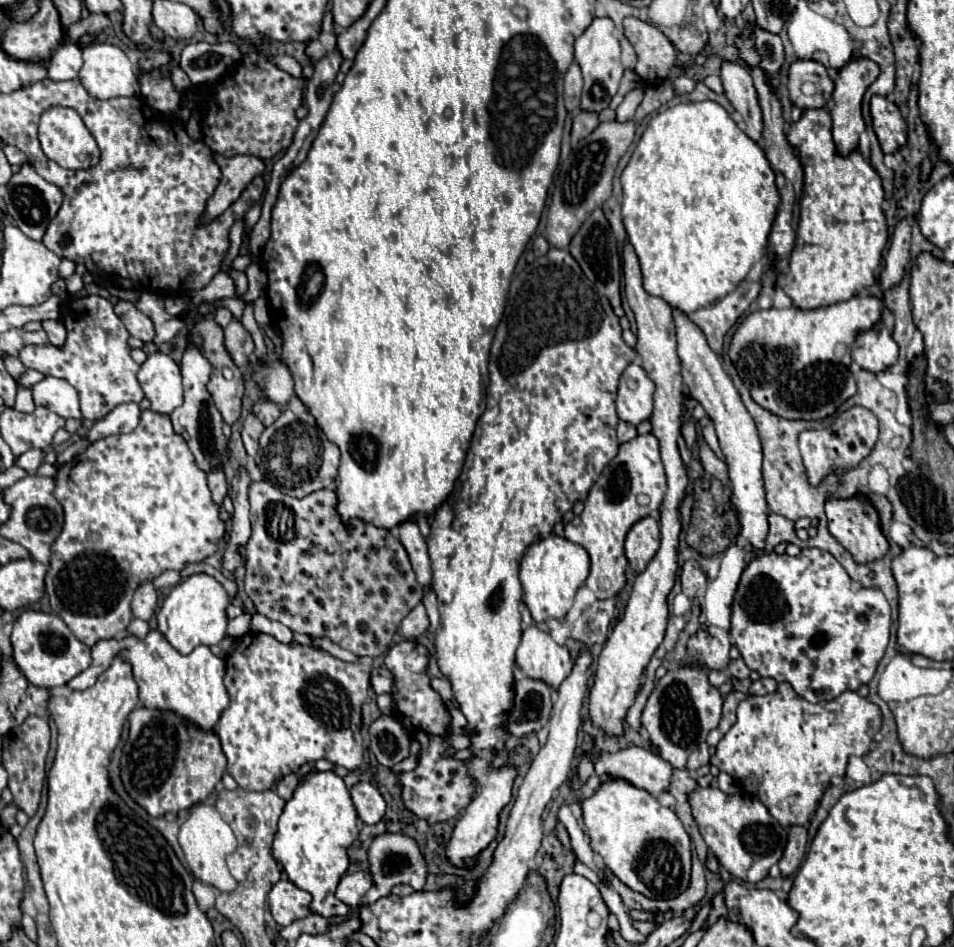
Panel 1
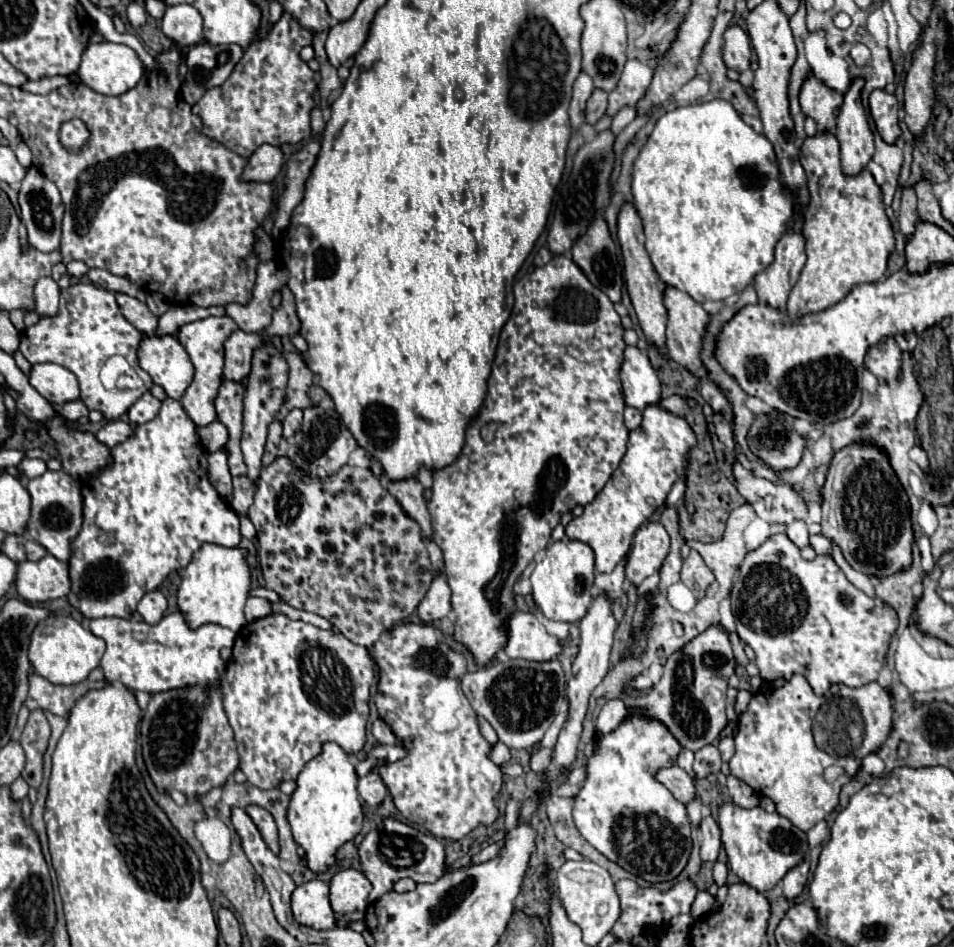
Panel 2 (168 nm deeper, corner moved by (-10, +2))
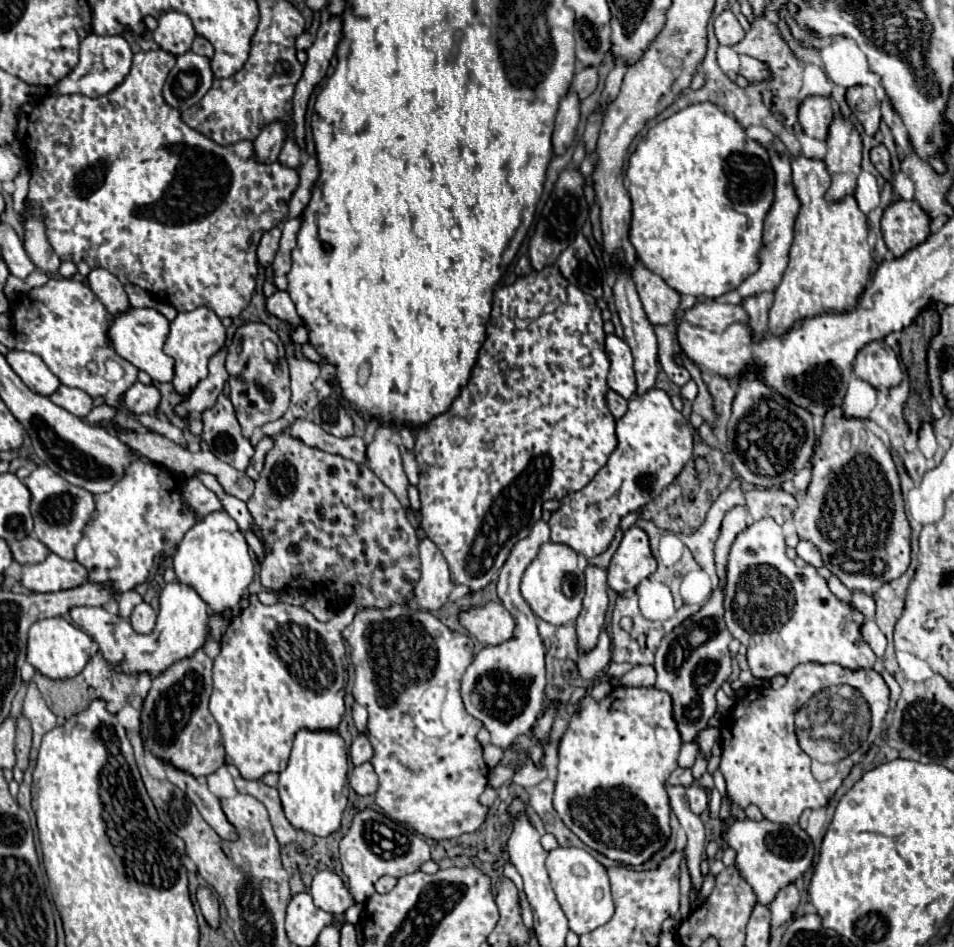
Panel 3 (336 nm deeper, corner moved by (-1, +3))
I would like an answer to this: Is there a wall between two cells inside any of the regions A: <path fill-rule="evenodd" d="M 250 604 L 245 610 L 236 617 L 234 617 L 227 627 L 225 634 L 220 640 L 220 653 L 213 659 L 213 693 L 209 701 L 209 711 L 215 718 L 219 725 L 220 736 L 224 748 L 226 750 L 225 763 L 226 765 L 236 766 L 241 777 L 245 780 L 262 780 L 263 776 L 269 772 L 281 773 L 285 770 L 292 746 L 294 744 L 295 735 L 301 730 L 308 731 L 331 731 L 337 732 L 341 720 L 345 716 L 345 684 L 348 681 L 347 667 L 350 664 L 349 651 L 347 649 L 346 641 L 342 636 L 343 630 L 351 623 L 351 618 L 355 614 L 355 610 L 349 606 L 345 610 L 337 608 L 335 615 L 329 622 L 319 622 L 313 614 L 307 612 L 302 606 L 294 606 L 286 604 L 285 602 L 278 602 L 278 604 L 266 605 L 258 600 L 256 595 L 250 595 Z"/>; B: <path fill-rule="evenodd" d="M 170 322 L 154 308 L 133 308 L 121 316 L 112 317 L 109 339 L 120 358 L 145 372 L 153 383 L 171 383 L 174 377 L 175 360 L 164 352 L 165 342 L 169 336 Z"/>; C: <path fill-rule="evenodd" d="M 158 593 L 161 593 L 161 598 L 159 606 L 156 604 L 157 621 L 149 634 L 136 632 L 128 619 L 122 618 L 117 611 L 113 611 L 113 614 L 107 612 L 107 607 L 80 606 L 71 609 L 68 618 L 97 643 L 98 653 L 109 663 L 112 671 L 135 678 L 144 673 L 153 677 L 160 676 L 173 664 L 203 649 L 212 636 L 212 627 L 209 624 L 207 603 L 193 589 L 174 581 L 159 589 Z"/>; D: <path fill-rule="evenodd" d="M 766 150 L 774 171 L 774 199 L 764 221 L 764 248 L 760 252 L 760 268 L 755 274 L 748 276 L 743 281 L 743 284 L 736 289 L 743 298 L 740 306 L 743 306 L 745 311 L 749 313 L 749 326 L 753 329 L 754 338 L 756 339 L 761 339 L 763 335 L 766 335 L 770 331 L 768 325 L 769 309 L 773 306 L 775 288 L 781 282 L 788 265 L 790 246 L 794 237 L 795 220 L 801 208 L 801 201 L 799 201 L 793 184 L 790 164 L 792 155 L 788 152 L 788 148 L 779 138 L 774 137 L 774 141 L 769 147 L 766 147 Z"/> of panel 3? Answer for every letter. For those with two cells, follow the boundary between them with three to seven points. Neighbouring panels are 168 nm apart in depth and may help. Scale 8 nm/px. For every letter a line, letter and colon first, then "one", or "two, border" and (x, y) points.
A: one
B: one
C: one
D: two, border (773, 291), (759, 291), (743, 299)

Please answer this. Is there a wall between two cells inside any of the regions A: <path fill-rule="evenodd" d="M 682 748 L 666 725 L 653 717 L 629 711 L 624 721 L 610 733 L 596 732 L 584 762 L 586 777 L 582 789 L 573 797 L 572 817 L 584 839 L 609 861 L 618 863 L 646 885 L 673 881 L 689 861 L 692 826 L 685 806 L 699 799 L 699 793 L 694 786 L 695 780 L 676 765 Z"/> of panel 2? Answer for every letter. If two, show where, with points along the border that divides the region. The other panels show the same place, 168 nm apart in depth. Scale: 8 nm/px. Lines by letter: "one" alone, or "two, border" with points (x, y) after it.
A: two, border (675, 765), (671, 764), (661, 768), (654, 775), (685, 805)

